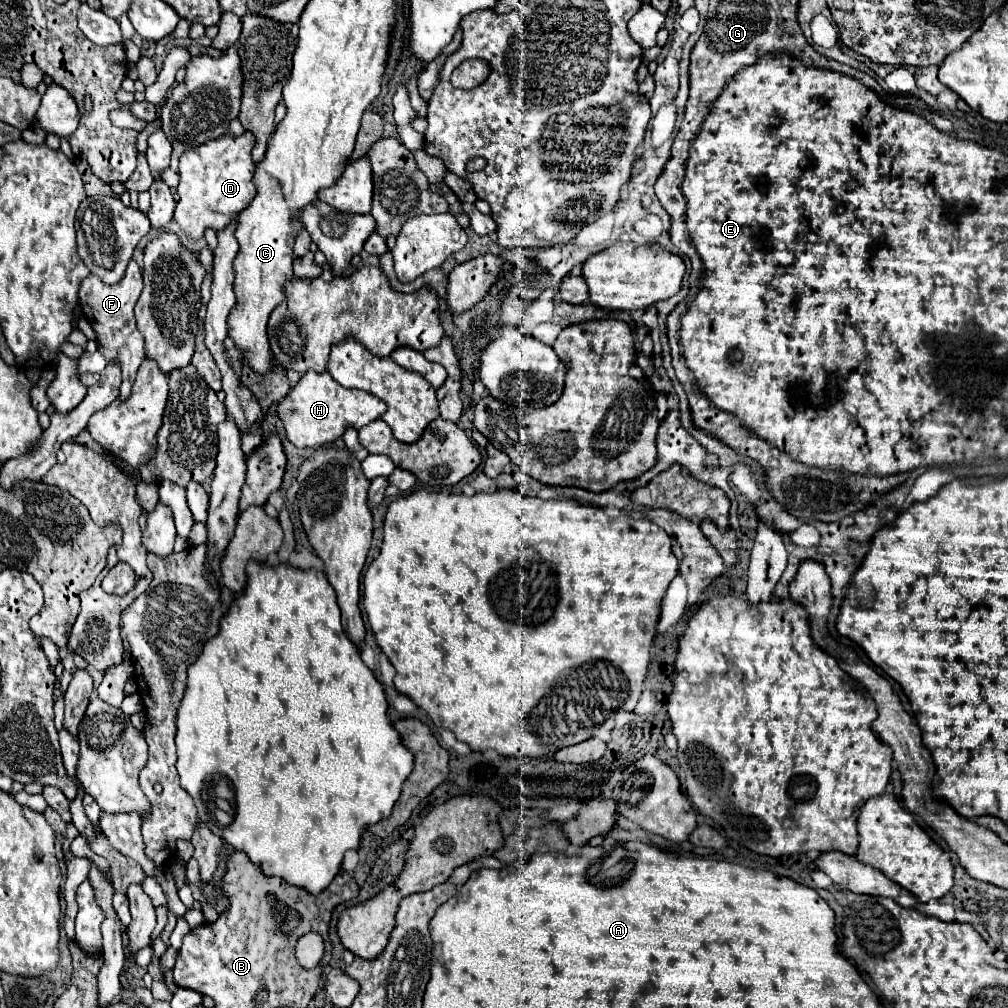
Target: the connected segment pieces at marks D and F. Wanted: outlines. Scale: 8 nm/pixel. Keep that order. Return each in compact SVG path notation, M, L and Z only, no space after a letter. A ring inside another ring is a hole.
M244 132L240 138L220 136L182 154L180 184L176 186L180 200L174 210L174 220L184 230L188 240L200 240L208 228L220 232L238 216L238 212L242 212L250 204L256 192L252 184L256 170L256 164L250 156L252 148L254 136L250 132Z
M136 260L128 262L128 268L124 272L124 278L118 284L102 284L98 276L90 274L82 286L80 286L80 304L82 310L92 324L92 328L98 332L98 350L104 356L118 356L122 364L122 386L120 386L120 396L118 400L128 400L130 398L130 388L134 384L136 372L146 358L144 354L144 338L136 328L134 320L134 304L142 292L142 272Z

